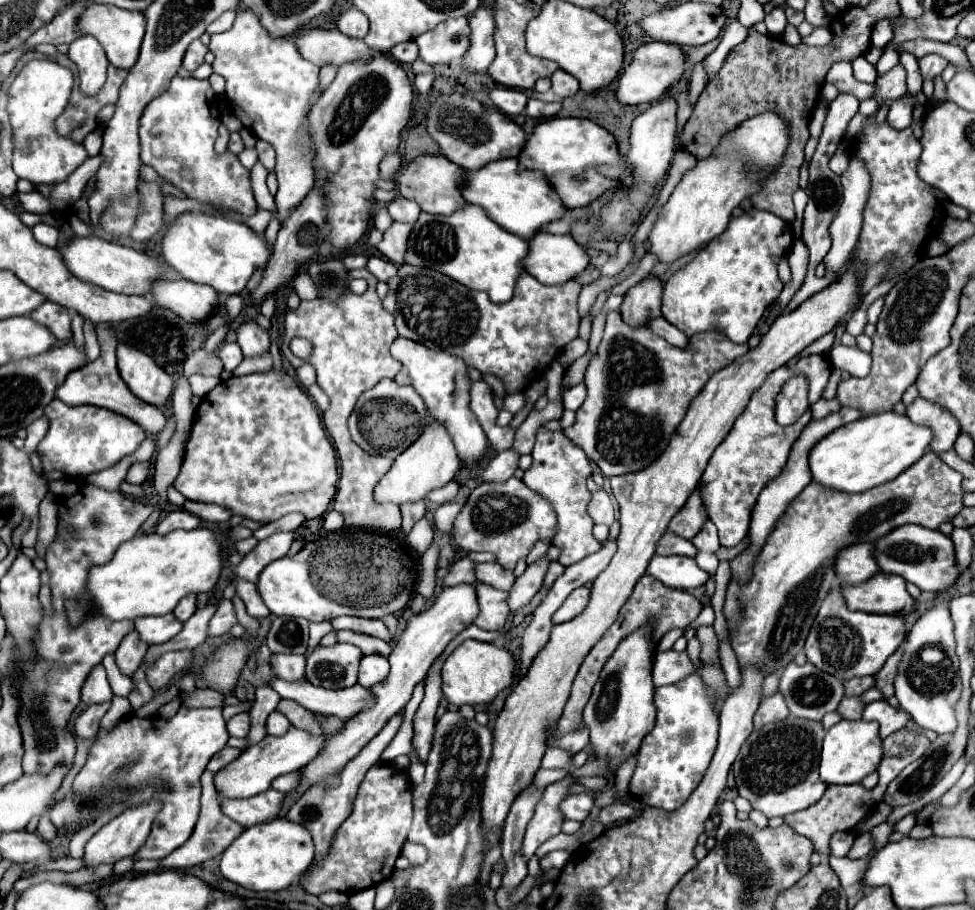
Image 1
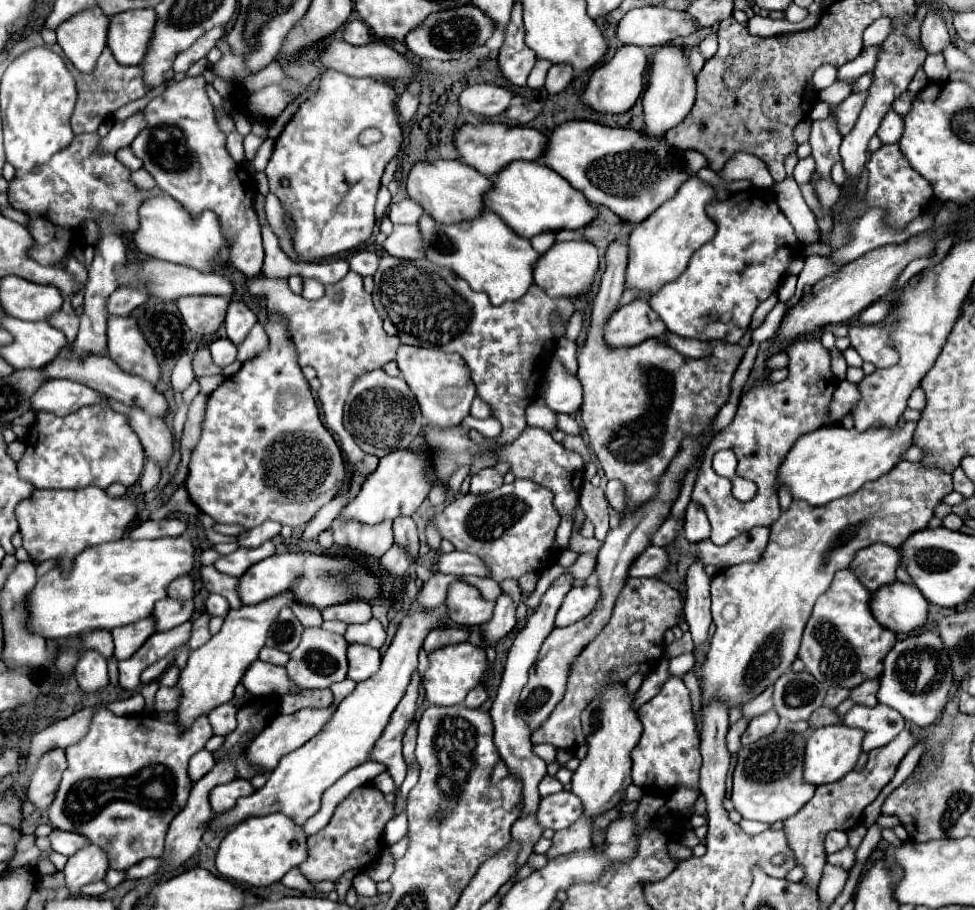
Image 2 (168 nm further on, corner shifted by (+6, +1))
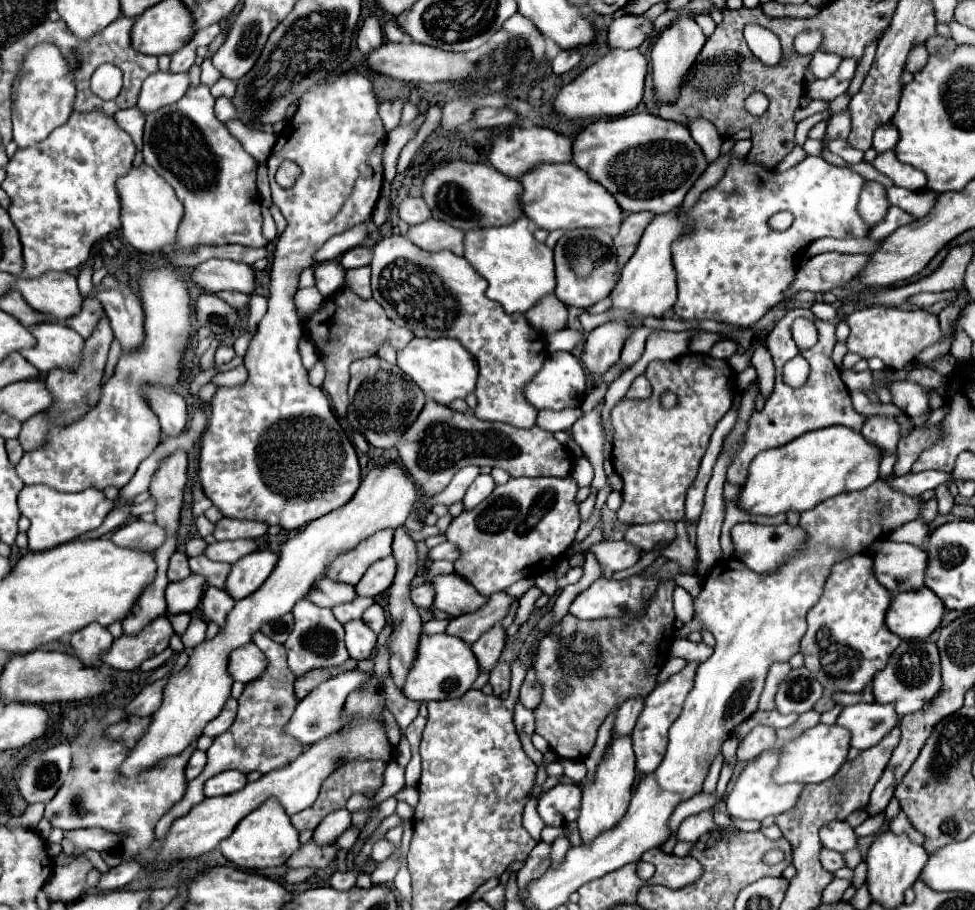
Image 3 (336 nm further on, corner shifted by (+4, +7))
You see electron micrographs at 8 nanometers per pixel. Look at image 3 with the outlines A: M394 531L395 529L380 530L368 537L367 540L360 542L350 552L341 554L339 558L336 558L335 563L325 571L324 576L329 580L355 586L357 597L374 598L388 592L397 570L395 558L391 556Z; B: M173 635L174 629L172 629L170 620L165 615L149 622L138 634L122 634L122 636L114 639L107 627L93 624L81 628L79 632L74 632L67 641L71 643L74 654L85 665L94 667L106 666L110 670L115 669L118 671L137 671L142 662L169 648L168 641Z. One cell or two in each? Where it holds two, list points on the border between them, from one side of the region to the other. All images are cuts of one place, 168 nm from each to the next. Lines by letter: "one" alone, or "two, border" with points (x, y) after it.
A: two, border (390, 555), (378, 559), (361, 576), (355, 586)
B: two, border (115, 639), (99, 657), (102, 665)

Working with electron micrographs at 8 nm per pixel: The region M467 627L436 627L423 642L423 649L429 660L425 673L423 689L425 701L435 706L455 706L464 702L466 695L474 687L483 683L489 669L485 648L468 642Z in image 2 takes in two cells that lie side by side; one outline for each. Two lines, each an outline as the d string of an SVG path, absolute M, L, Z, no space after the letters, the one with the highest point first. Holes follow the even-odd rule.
M436 627L431 630L423 642L423 649L426 655L434 653L435 650L444 649L451 644L458 644L459 642L467 642L469 632L467 627Z
M467 641L451 644L427 655L429 668L422 680L425 701L428 701L430 705L445 707L463 703L468 692L483 683L490 669L484 649Z

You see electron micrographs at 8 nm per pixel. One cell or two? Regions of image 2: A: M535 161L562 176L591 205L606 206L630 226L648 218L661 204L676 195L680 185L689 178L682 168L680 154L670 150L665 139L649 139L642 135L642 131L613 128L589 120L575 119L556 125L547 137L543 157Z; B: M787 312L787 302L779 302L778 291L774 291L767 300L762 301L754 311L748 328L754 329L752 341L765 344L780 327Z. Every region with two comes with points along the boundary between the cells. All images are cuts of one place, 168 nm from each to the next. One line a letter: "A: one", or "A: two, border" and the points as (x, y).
A: one
B: two, border (778, 301), (766, 314), (763, 322), (754, 329)

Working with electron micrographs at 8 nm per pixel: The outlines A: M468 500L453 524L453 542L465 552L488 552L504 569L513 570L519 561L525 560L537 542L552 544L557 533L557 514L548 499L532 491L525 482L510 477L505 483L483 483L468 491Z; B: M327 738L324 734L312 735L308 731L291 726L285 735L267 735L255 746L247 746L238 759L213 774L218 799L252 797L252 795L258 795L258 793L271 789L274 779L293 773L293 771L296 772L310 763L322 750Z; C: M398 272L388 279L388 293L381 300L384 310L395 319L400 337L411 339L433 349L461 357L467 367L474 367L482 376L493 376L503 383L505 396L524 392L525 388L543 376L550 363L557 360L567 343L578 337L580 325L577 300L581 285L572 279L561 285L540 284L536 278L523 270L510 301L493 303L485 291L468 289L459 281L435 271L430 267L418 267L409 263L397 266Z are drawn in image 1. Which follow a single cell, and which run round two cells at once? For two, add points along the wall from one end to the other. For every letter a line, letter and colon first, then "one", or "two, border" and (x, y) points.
A: one
B: one
C: one

